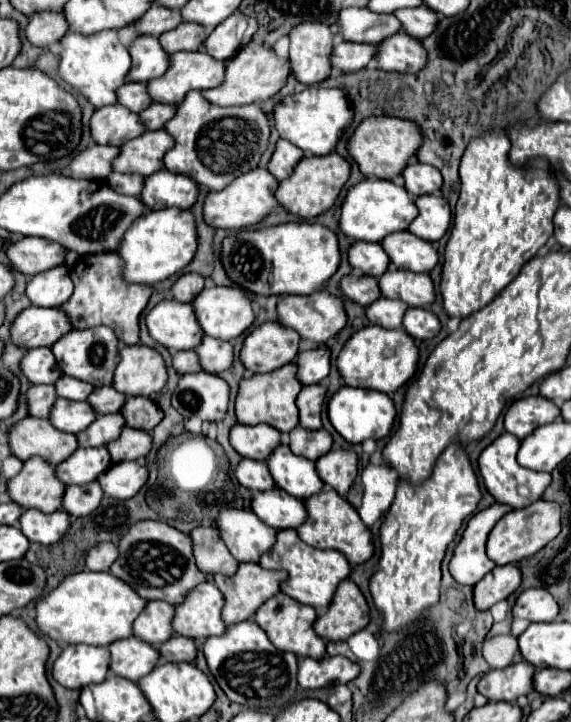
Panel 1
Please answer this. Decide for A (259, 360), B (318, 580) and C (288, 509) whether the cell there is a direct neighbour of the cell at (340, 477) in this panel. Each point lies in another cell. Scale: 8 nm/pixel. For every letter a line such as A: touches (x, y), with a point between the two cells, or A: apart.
A: apart
B: apart
C: apart

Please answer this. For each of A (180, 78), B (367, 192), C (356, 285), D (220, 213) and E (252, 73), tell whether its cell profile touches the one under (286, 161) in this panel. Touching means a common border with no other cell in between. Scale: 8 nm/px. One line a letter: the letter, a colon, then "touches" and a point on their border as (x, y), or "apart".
A: apart
B: apart
C: apart
D: touches (272, 174)
E: apart

